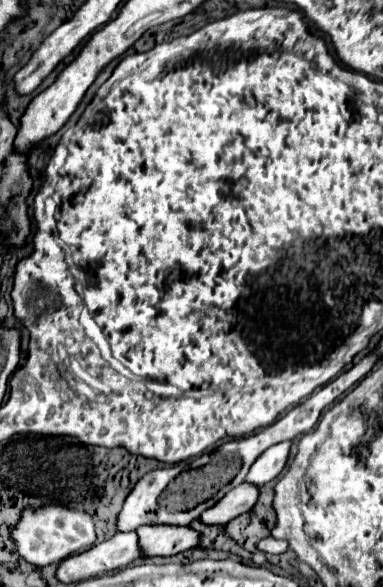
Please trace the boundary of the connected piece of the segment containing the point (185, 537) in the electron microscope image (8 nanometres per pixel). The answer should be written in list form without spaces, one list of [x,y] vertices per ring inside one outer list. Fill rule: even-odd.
[[[140,526],[136,530],[140,554],[144,558],[174,556],[198,544],[198,532],[192,528],[168,528],[168,526]]]

